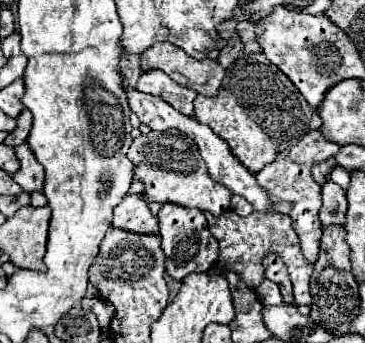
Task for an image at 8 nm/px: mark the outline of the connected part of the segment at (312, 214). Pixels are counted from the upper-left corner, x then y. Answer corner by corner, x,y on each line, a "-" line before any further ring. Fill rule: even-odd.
309,130
305,138
301,138
299,144
283,150
277,154
277,158
267,164
261,172
257,172
257,182
267,188
273,196
277,196
279,200
289,200
293,202
293,210
289,212
291,220
293,220
293,228
301,240
301,248
305,258
315,264
317,254
319,254
319,242
321,242
321,224
319,224
319,208
321,208
321,186
313,180
311,176
311,168
327,158
331,158
333,154
339,152
339,144
333,144
329,140
323,138
321,130

